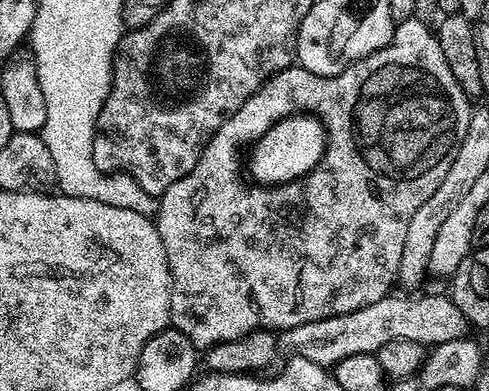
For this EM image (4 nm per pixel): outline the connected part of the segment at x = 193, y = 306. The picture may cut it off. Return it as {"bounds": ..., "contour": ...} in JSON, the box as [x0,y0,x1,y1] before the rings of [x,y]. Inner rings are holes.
{"bounds":[154,18,473,349],"contour":[[[414,18],[401,19],[395,24],[392,40],[385,47],[370,53],[365,59],[357,59],[337,75],[322,77],[318,73],[310,73],[306,68],[293,65],[271,75],[231,117],[212,134],[212,139],[200,154],[200,160],[164,195],[159,196],[154,222],[158,229],[158,237],[162,237],[162,249],[166,249],[166,261],[172,274],[172,296],[170,297],[171,326],[180,331],[193,347],[207,349],[222,341],[234,341],[246,333],[257,329],[267,329],[273,333],[288,331],[294,325],[306,325],[306,321],[322,321],[326,317],[334,317],[342,313],[354,313],[354,309],[362,309],[366,305],[374,305],[374,301],[385,299],[394,287],[396,269],[402,259],[402,241],[406,241],[406,229],[410,225],[410,217],[418,213],[418,205],[438,189],[442,177],[446,177],[446,169],[450,169],[450,161],[454,161],[456,147],[460,143],[462,132],[466,129],[473,108],[468,107],[469,96],[454,81],[454,73],[450,73],[450,65],[446,65],[446,57],[442,57],[442,49],[429,24]],[[307,113],[316,116],[324,126],[324,156],[309,175],[303,179],[295,179],[293,183],[282,183],[271,188],[272,195],[284,203],[276,203],[271,207],[268,203],[260,203],[267,197],[269,188],[264,185],[253,185],[240,180],[240,171],[236,168],[236,150],[240,143],[251,145],[266,133],[278,120],[288,115]]]}

